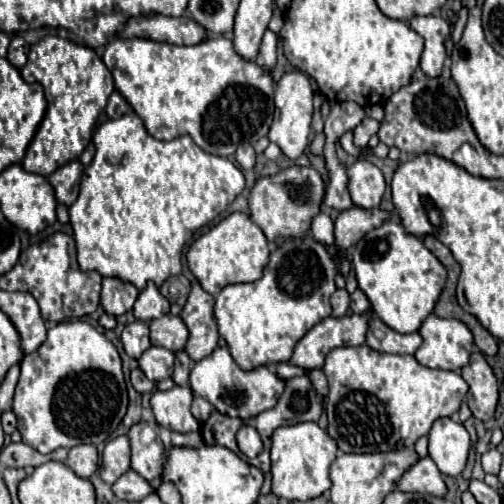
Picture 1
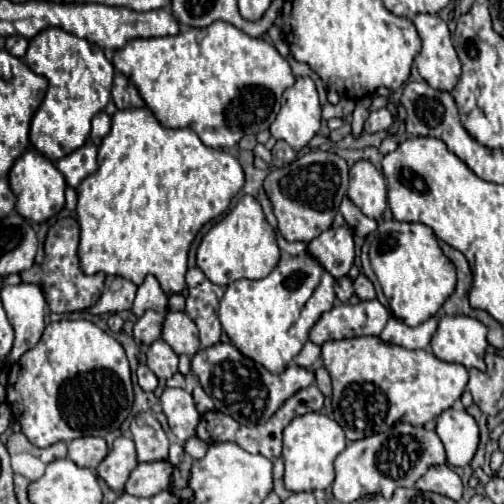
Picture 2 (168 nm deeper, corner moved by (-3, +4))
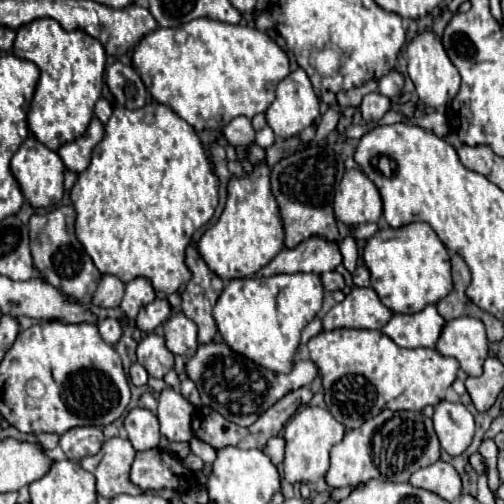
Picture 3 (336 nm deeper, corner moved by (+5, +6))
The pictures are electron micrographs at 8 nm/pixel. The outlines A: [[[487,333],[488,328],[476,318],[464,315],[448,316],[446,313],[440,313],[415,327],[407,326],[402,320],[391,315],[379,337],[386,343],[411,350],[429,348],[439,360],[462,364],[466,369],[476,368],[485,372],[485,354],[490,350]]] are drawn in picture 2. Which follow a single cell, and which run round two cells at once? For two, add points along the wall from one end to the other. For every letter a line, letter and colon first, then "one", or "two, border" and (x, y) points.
A: two, border (439, 314), (439, 320), (436, 323), (436, 329), (429, 341), (428, 347)

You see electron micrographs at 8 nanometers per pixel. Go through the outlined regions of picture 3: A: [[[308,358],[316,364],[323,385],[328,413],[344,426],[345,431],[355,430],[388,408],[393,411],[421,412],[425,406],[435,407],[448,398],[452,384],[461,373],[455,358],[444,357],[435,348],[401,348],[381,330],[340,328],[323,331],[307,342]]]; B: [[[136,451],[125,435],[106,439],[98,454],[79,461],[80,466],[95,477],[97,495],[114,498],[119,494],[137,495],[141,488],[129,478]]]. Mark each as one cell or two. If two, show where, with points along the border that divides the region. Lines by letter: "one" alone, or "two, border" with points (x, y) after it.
A: one
B: one

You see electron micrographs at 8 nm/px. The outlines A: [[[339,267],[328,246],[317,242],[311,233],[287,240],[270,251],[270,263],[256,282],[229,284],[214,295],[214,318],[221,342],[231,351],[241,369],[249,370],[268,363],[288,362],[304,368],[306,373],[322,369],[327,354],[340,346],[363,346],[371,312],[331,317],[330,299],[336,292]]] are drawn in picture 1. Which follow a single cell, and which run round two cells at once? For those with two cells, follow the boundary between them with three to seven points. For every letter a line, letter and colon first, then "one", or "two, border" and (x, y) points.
A: two, border (329, 315), (313, 325), (296, 342), (288, 361)

